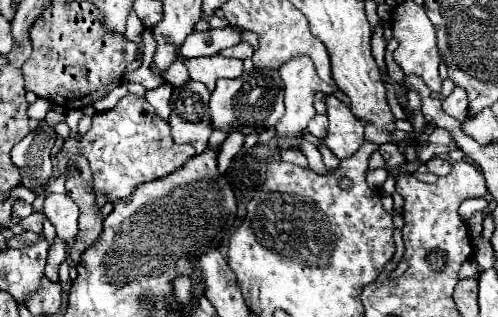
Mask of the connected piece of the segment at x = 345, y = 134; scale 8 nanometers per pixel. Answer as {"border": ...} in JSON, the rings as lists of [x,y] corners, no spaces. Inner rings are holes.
{"border":[[[334,94],[326,96],[326,114],[328,114],[328,134],[324,138],[326,146],[338,158],[352,156],[364,142],[364,126]]]}

